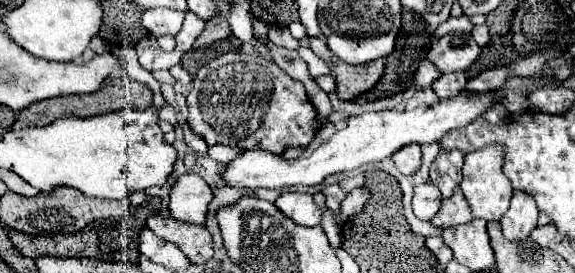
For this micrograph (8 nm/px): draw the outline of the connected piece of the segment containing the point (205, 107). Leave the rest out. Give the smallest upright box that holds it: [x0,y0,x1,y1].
[188,52,320,154]

